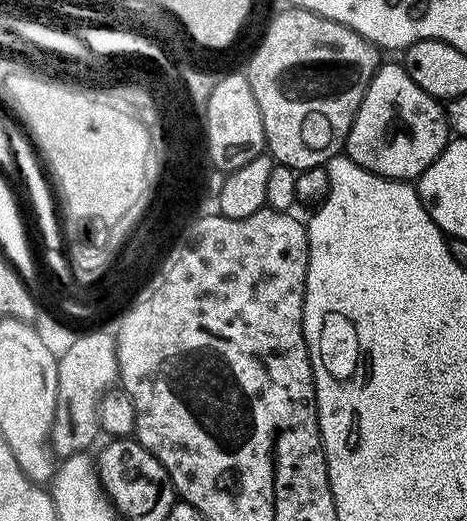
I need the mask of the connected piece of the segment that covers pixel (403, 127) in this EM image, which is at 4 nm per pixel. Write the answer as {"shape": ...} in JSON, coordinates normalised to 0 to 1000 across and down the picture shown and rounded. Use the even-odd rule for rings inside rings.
{"shape":[[[820,117],[762,215],[737,296],[818,342],[887,345],[946,298],[966,265],[949,198],[916,184],[916,177],[874,146],[867,125]]]}

